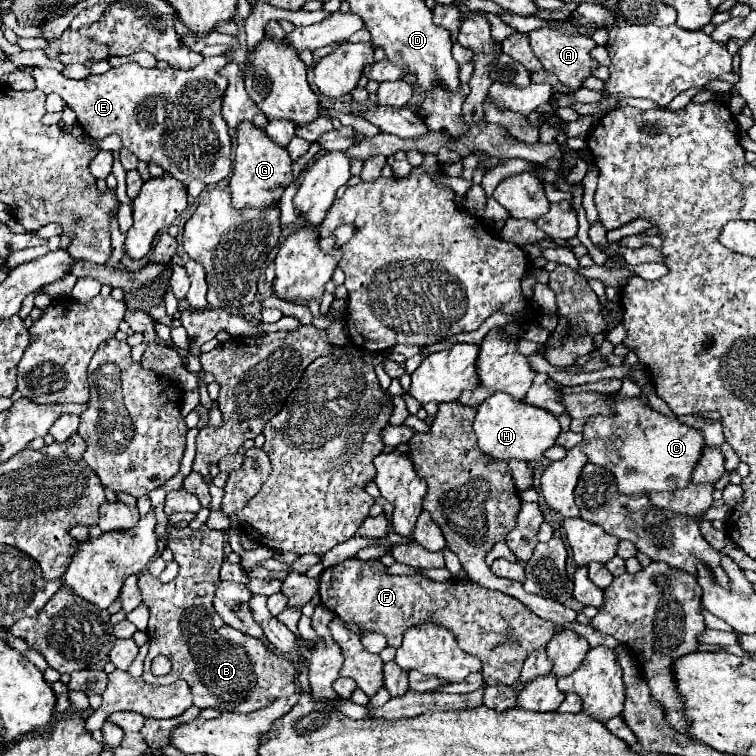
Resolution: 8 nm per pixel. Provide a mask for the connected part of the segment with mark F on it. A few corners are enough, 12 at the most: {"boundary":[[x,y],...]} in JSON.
{"boundary":[[380,559],[326,569],[326,609],[394,649],[412,625],[454,633],[486,685],[518,681],[556,633],[468,579],[392,575]]}

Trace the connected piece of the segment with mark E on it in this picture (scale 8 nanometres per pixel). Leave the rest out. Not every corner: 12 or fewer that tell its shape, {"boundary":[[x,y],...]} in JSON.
{"boundary":[[228,59],[30,75],[92,141],[184,185],[230,175]]}

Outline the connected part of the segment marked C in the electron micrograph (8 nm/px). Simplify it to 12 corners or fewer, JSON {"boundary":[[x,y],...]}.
{"boundary":[[642,397],[586,419],[582,451],[628,497],[688,487],[704,431]]}

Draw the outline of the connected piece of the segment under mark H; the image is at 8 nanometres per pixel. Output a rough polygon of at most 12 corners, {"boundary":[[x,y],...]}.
{"boundary":[[494,393],[476,409],[488,457],[538,461],[560,423],[544,409]]}

